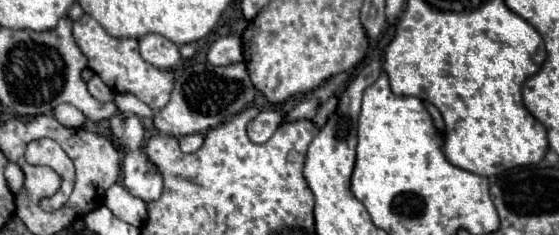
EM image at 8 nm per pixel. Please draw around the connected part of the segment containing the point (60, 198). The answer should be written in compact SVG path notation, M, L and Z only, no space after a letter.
M50 138L34 140L26 148L26 162L28 164L48 164L52 170L56 170L60 174L60 190L48 200L44 200L44 204L50 204L48 212L62 208L72 193L75 183L74 164L68 158L68 154L62 150L62 146Z

